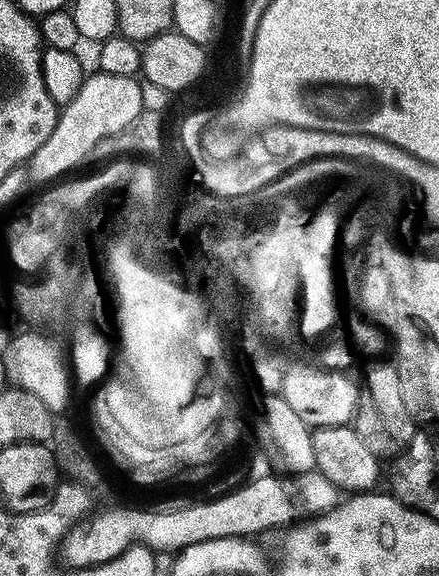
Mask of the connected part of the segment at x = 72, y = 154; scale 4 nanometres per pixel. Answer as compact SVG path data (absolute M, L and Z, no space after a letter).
M97 71L88 75L84 79L81 90L77 90L77 94L71 101L62 105L59 113L59 121L53 130L53 134L49 134L49 138L45 138L42 146L31 155L29 161L29 176L32 181L35 180L55 180L58 176L66 174L70 168L75 168L84 159L90 157L91 151L102 139L110 136L118 136L126 133L128 128L134 123L135 119L142 114L144 108L141 100L141 85L136 77L117 78L117 74L105 74Z

